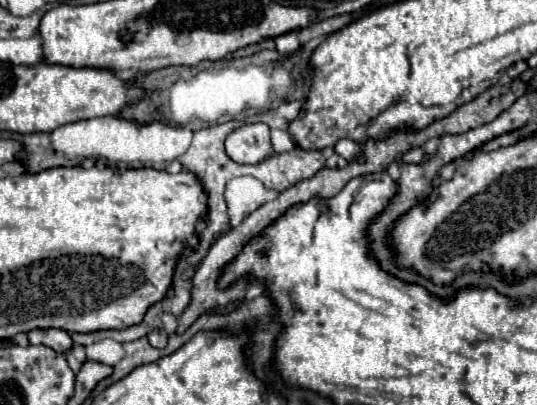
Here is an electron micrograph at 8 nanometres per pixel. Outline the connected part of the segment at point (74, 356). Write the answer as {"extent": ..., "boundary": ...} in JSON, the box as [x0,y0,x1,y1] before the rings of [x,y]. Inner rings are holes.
{"extent":[66,344,86,372],"boundary":[[[74,344],[74,348],[66,354],[66,360],[68,360],[68,364],[70,364],[70,368],[72,368],[74,372],[80,372],[82,364],[86,362],[86,352],[84,352],[84,346]]]}

